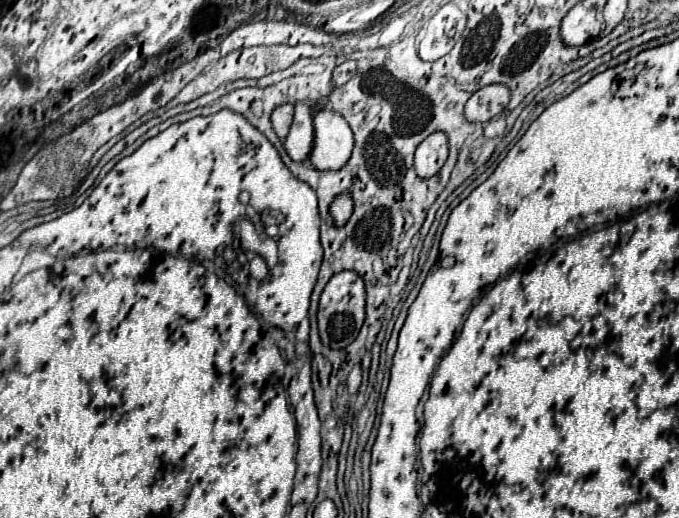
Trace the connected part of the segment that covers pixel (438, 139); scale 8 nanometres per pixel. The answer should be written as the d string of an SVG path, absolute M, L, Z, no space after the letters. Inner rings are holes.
M442 132L428 136L428 140L420 144L414 156L414 168L418 178L436 176L444 166L446 158L448 158L448 138Z

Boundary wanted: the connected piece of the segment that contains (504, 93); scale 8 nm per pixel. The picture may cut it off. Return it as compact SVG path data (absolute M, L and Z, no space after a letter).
M490 84L472 94L464 112L470 122L486 122L504 112L510 100L510 90L504 84Z

